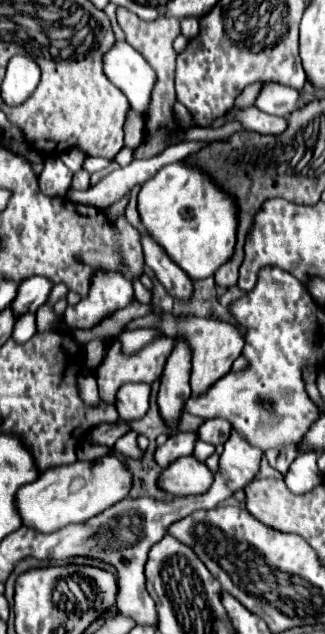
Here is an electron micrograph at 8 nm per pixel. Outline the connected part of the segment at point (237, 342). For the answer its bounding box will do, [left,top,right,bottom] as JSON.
[123,314,244,394]

